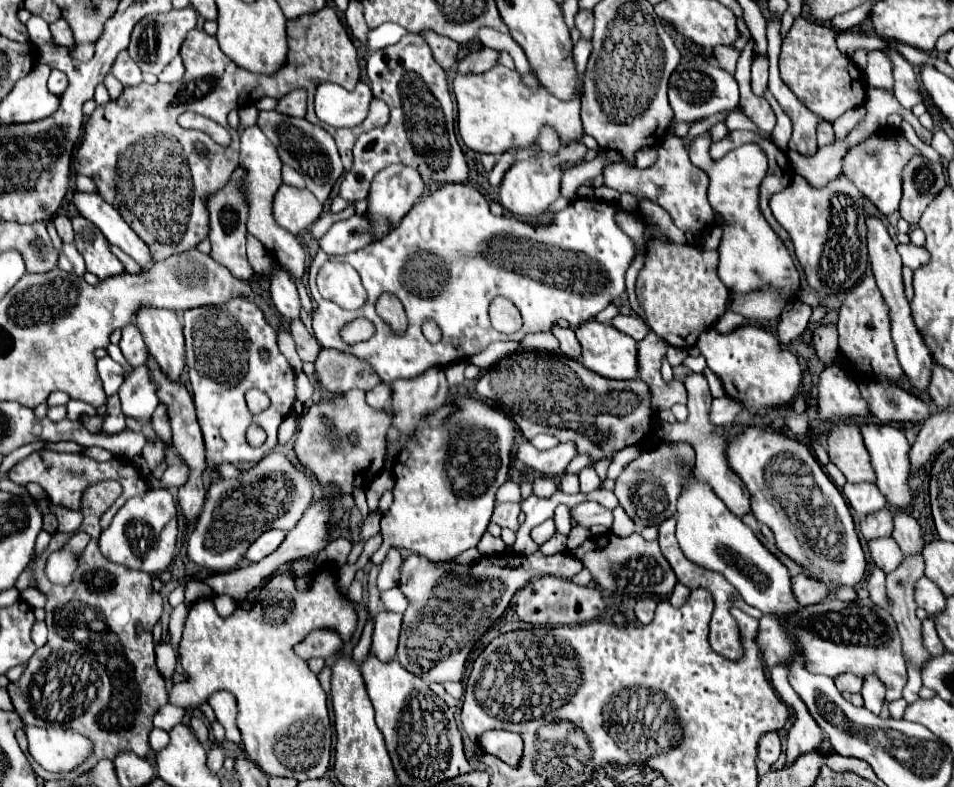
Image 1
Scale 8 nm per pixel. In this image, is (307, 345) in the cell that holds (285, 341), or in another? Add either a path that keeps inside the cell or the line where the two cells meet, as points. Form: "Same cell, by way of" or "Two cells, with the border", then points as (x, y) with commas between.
Two cells, with the border (287, 328), (289, 332), (292, 334), (292, 337), (294, 338), (298, 355), (300, 356), (300, 359), (303, 362)

